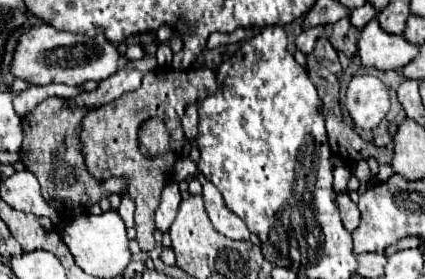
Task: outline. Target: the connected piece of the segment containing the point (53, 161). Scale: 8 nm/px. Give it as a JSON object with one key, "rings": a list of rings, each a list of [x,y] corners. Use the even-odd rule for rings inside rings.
{"rings":[[[50,97],[44,99],[42,103],[36,105],[34,111],[30,111],[24,119],[22,119],[22,129],[24,129],[24,145],[20,151],[20,159],[26,163],[26,169],[32,171],[36,175],[36,179],[40,181],[42,187],[42,195],[48,201],[48,205],[52,205],[60,215],[64,217],[74,217],[80,213],[86,213],[88,207],[92,207],[94,203],[98,203],[102,197],[108,197],[112,193],[124,193],[128,179],[126,177],[110,177],[110,179],[94,179],[84,163],[84,153],[82,153],[82,145],[80,145],[80,129],[82,129],[82,119],[86,117],[90,109],[88,107],[70,107],[66,105],[64,97]]]}

